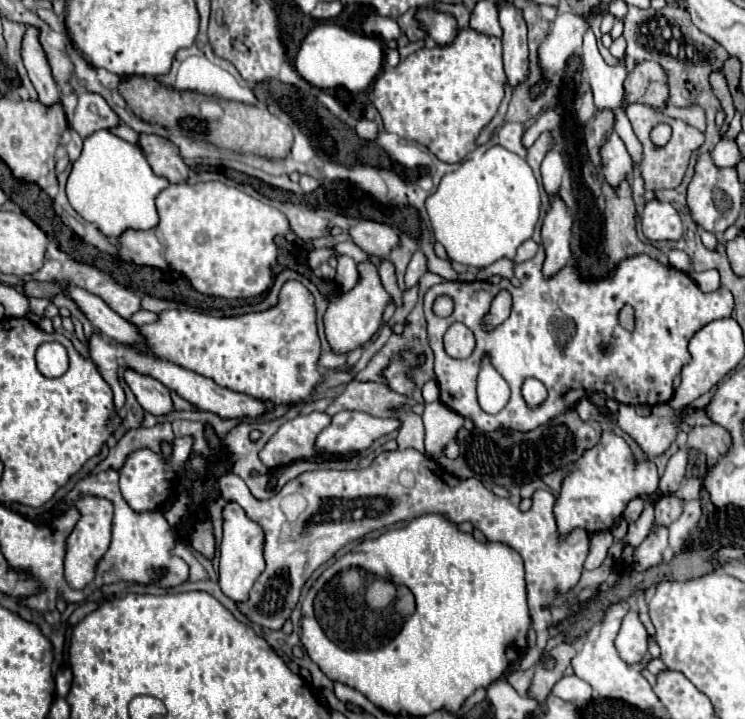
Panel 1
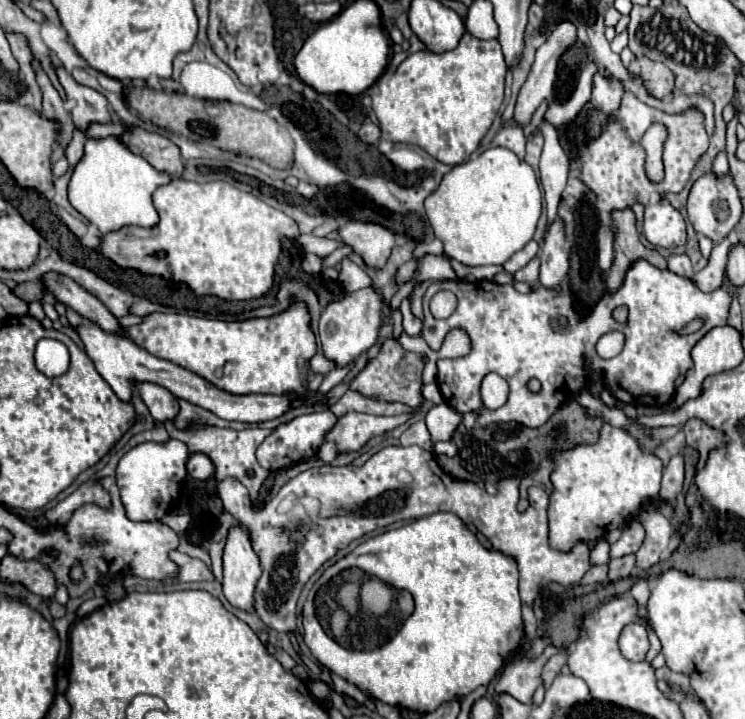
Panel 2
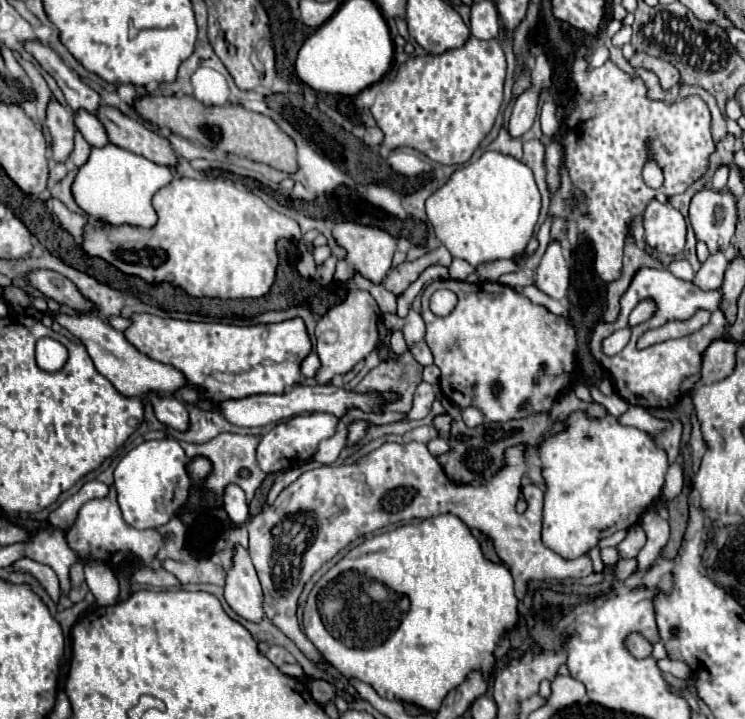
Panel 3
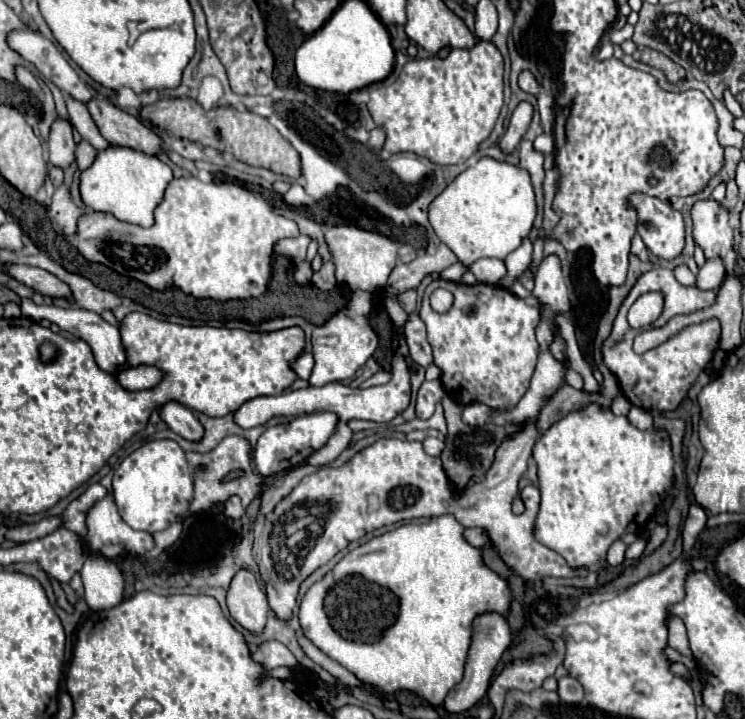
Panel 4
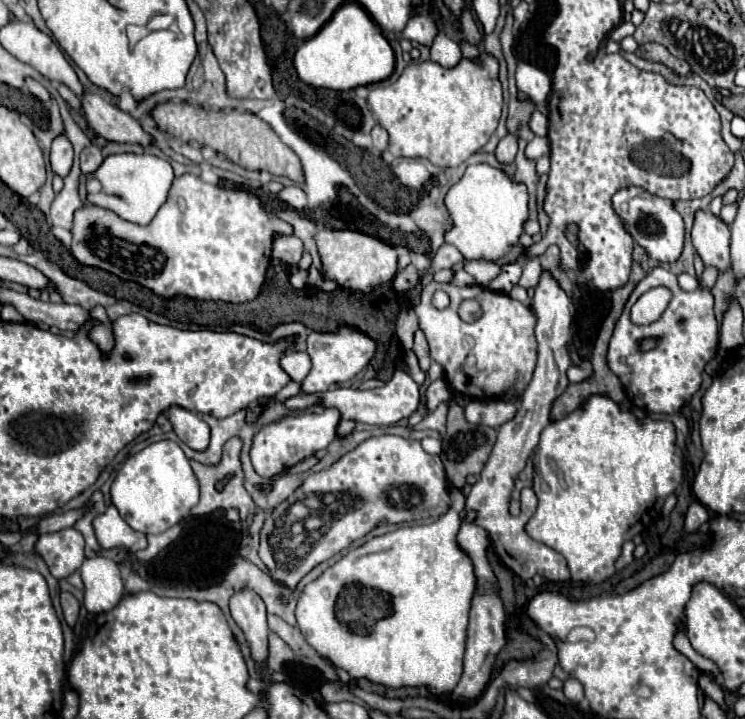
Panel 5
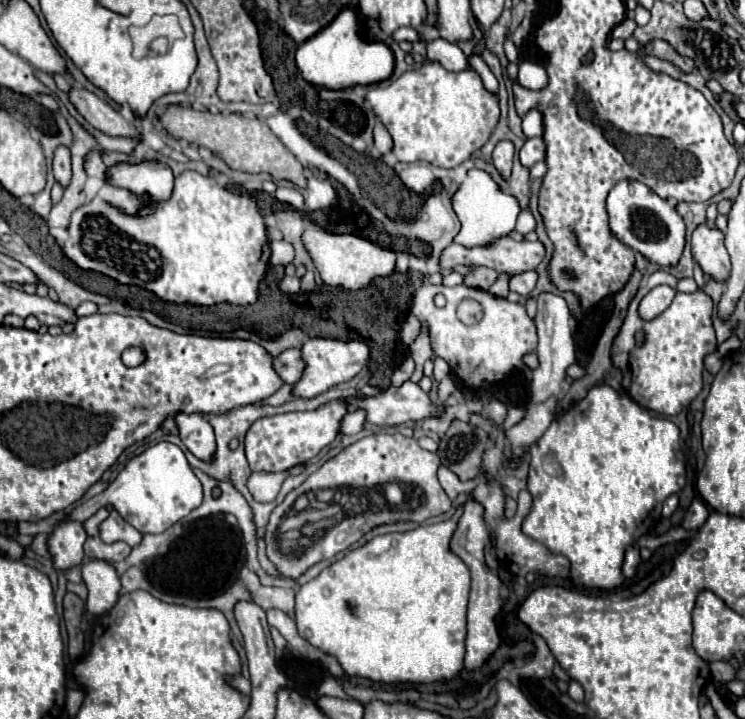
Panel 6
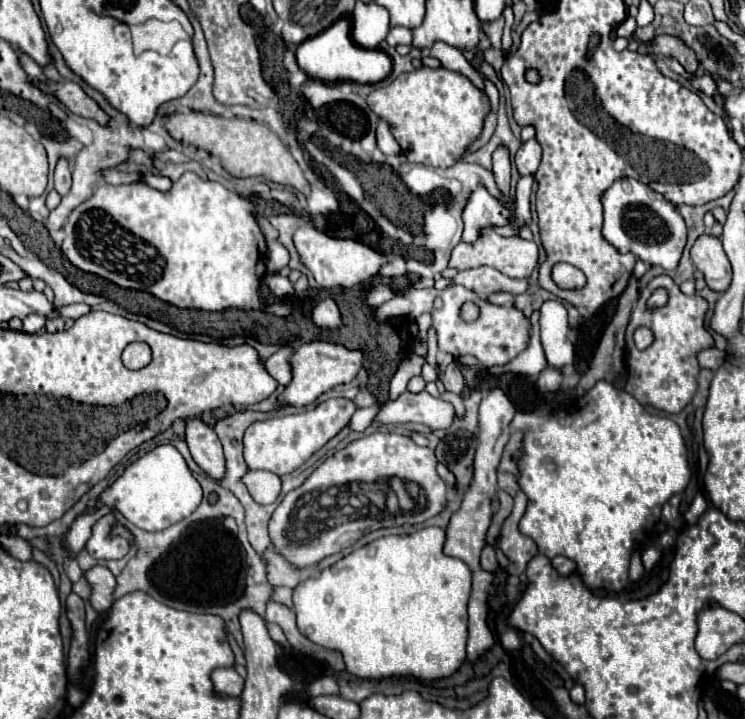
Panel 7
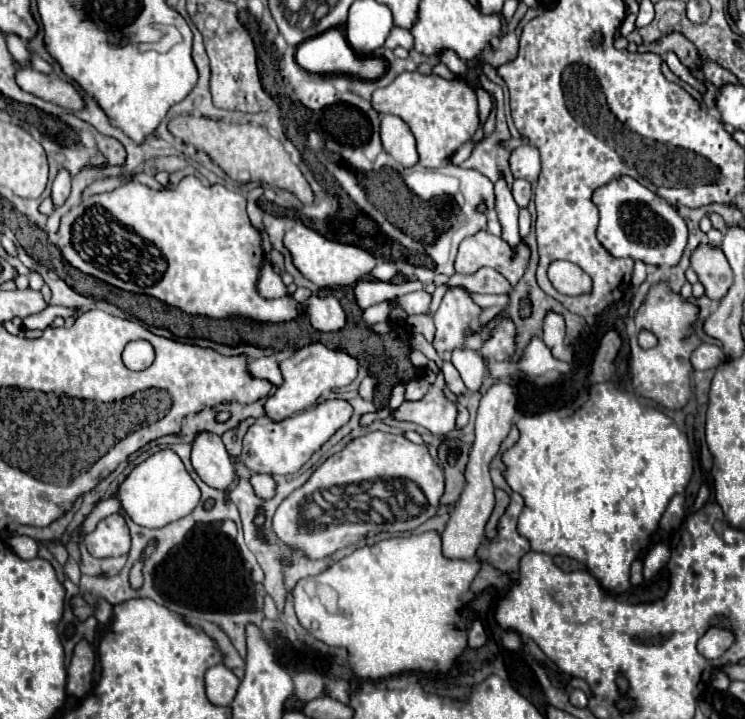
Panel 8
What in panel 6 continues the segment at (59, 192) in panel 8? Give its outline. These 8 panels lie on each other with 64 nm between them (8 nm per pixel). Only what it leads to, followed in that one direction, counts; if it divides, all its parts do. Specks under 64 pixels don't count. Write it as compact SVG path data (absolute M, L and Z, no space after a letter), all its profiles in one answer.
M60 146L60 148L56 150L52 168L54 168L54 178L56 178L56 182L58 182L62 188L66 188L66 186L70 184L70 176L72 176L72 172L70 172L70 150L68 150L68 148Z

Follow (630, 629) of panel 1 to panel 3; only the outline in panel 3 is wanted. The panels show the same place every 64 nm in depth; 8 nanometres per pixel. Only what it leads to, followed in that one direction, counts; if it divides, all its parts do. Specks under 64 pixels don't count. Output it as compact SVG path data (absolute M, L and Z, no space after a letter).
M632 634L630 638L628 638L628 648L630 648L630 652L636 656L636 658L646 658L648 654L650 654L650 642L644 638L644 636L640 636L640 634Z

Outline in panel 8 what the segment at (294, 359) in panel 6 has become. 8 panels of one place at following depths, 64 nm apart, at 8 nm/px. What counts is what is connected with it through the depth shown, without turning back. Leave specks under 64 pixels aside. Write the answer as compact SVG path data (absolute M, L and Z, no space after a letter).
M266 356L260 360L252 360L248 364L248 374L252 378L268 380L272 386L280 386L280 370L276 368L276 356Z

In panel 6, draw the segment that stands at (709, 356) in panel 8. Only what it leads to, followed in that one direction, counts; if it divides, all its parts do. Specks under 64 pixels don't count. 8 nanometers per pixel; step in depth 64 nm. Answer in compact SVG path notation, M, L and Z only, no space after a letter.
M718 352L706 354L706 356L704 356L704 368L706 368L710 374L716 374L716 372L722 368L722 356L720 356Z

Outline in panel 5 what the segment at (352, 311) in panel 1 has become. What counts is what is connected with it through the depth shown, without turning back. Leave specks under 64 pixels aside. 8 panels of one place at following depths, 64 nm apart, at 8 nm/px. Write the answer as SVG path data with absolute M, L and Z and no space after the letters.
M350 326L340 328L340 332L334 334L320 334L320 332L310 332L308 340L306 340L306 352L312 360L312 368L308 372L308 376L302 380L302 394L316 394L316 392L326 392L330 386L334 384L342 384L346 380L352 380L374 356L376 344L370 336L366 336L364 332L358 332Z

